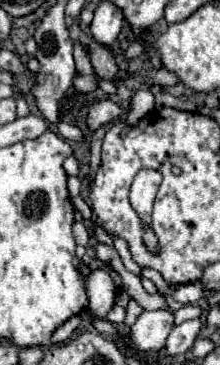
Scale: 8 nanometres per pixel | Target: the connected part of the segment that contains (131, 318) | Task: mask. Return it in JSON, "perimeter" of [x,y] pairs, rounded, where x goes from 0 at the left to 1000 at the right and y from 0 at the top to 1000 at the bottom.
{"perimeter":[[[586,819],[586,830],[577,830],[577,868],[568,868],[568,890],[577,896],[595,896],[614,879],[623,879],[623,868],[650,858],[650,841],[614,825],[614,819]]]}

